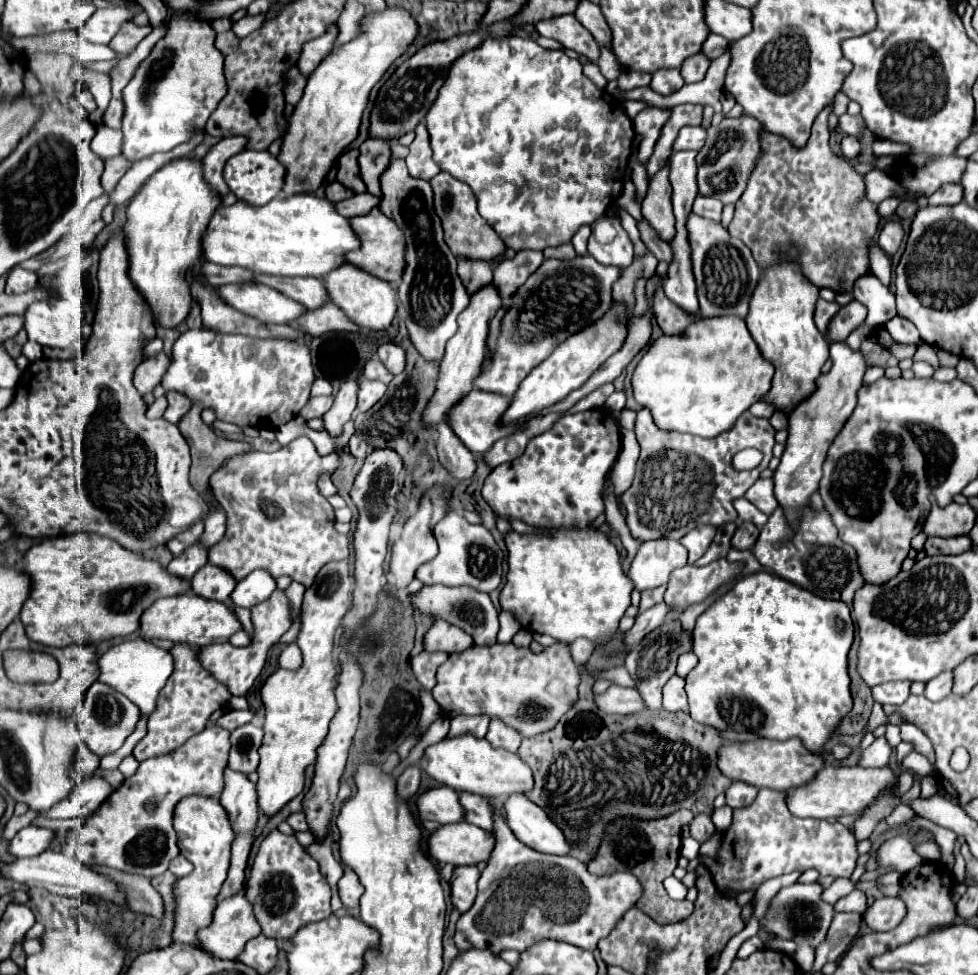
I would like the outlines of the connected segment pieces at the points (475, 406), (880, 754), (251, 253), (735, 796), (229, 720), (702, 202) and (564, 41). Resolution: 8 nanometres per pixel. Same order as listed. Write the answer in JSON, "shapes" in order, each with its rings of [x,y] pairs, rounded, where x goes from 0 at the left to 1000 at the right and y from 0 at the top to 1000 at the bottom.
{"shapes":[[[[481,400],[466,416],[462,416],[458,421],[456,433],[460,435],[460,439],[464,441],[464,445],[472,451],[472,455],[483,464],[483,466],[495,466],[507,451],[524,445],[528,439],[534,437],[534,433],[538,433],[540,429],[528,433],[528,437],[511,437],[513,425],[517,423],[517,418],[521,416],[519,408],[513,408],[511,404],[503,404],[503,402],[491,402],[491,400]]],[[[904,755],[896,757],[892,761],[892,765],[888,765],[883,771],[881,771],[881,777],[879,777],[879,786],[892,786],[892,788],[900,788],[900,786],[906,786],[908,784],[908,777],[910,777],[910,765],[906,761]]],[[[305,199],[297,205],[280,203],[272,211],[256,211],[241,207],[239,211],[225,209],[207,242],[207,263],[213,269],[227,273],[247,273],[262,281],[280,281],[280,283],[319,283],[333,285],[339,277],[354,271],[354,261],[370,252],[368,242],[360,236],[358,224],[350,222],[344,213],[344,207],[327,203],[323,199]]],[[[748,802],[748,806],[742,810],[742,825],[746,829],[757,829],[757,827],[765,827],[765,823],[769,823],[775,814],[773,806],[765,806],[763,802]]],[[[235,728],[231,732],[227,732],[223,738],[221,738],[221,745],[225,747],[231,747],[231,749],[241,749],[241,745],[247,745],[252,741],[258,738],[258,730],[256,728]]],[[[714,201],[712,207],[710,207],[710,217],[724,224],[724,226],[730,226],[730,228],[736,228],[736,222],[738,222],[738,207],[732,205],[732,203],[724,203],[724,201]]],[[[587,14],[558,18],[558,21],[548,23],[546,27],[548,27],[550,35],[554,35],[558,39],[566,39],[577,49],[583,49],[583,51],[599,57],[605,64],[611,62],[613,53],[611,53],[611,45],[607,41],[607,37],[587,18]]]]}

